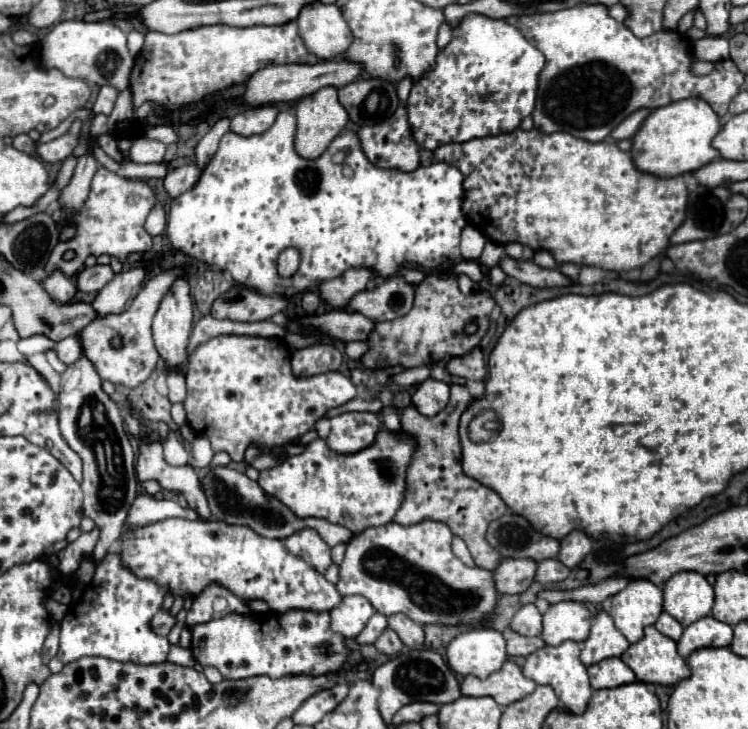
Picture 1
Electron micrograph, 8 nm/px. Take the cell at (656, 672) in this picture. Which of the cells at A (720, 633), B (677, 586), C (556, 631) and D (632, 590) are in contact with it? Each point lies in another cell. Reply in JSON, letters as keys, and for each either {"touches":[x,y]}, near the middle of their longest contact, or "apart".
{"A":{"touches":[678,651]},"B":"apart","C":"apart","D":{"touches":[643,634]}}

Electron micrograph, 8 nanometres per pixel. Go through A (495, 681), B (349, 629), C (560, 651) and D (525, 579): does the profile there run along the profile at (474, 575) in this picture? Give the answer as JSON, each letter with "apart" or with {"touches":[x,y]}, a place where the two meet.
{"A":"apart","B":{"touches":[365,597]},"C":"apart","D":{"touches":[495,584]}}

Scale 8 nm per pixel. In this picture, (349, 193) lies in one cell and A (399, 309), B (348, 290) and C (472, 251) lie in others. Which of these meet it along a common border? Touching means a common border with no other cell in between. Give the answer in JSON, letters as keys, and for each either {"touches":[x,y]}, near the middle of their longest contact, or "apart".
{"A":{"touches":[388,276]},"B":{"touches":[345,272]},"C":{"touches":[460,233]}}

